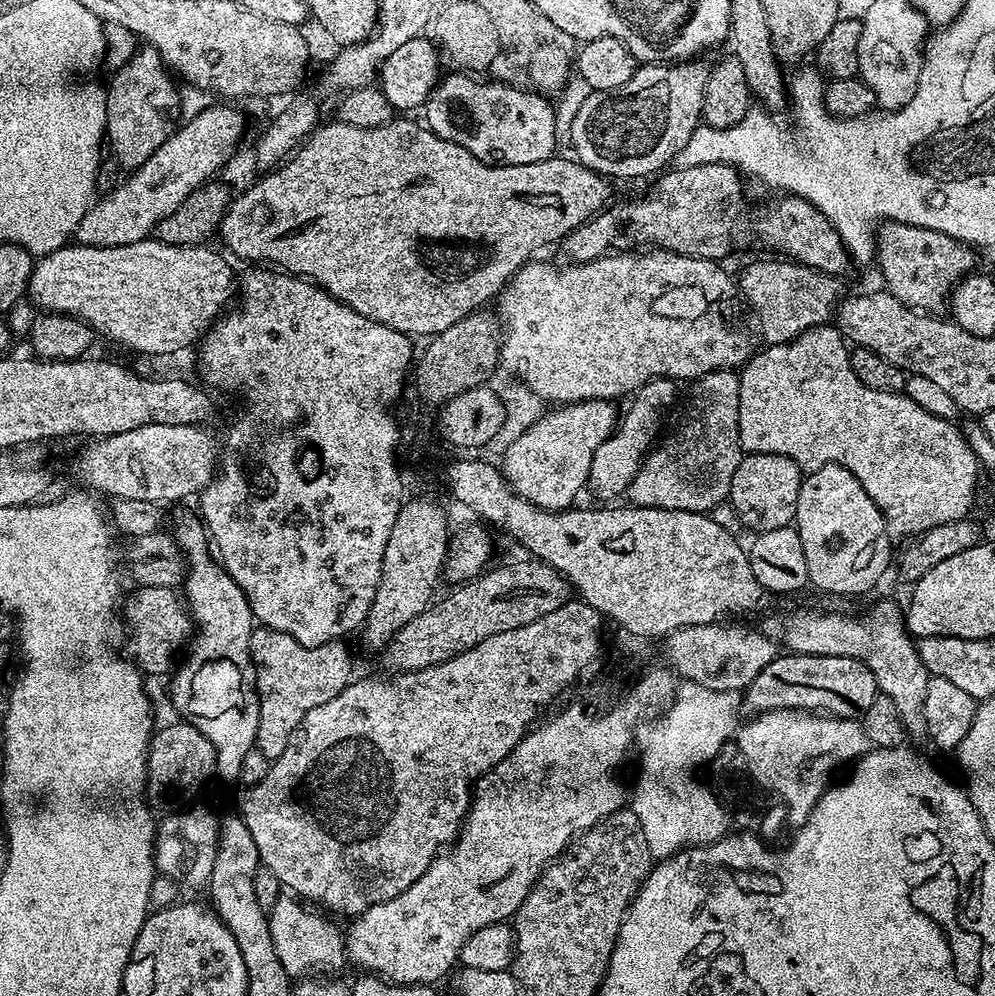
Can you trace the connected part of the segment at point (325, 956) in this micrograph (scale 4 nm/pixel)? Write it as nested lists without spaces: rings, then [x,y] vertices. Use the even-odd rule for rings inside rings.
[[[281,895],[280,901],[268,912],[268,925],[270,926],[270,936],[274,938],[274,950],[278,950],[278,958],[282,961],[285,973],[293,978],[304,978],[315,968],[321,968],[321,973],[332,974],[335,968],[340,968],[346,964],[346,936],[340,932],[327,920],[327,915],[319,916],[307,903],[301,902],[295,895]]]

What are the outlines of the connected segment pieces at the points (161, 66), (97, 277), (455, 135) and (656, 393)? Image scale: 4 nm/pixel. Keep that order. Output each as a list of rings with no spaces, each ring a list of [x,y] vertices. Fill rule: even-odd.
[[[147,46],[137,47],[134,58],[111,75],[112,81],[106,84],[104,98],[106,144],[112,147],[122,167],[135,170],[141,168],[146,158],[150,158],[150,154],[176,131],[175,120],[182,116],[182,92],[176,89],[177,81],[158,50]]]
[[[149,238],[146,240],[139,240],[138,242],[130,242],[126,246],[106,246],[105,248],[95,248],[94,246],[86,246],[85,244],[77,244],[75,242],[69,243],[67,246],[63,248],[59,248],[58,250],[54,250],[48,256],[41,256],[39,259],[33,263],[32,266],[32,277],[30,278],[30,282],[28,283],[28,291],[26,293],[27,299],[31,300],[32,303],[36,306],[37,309],[43,310],[44,312],[57,312],[58,314],[62,314],[63,316],[73,316],[74,318],[78,318],[82,322],[88,324],[92,327],[93,333],[97,337],[105,336],[108,340],[113,340],[116,344],[121,344],[124,348],[133,348],[136,352],[145,352],[148,356],[172,356],[175,352],[180,352],[183,348],[188,348],[197,343],[197,340],[200,337],[203,337],[204,333],[208,331],[209,328],[212,327],[213,324],[216,323],[218,317],[229,307],[230,301],[228,299],[233,299],[234,296],[234,276],[232,280],[232,268],[227,264],[226,261],[223,260],[222,257],[219,256],[218,253],[215,252],[214,249],[208,248],[212,246],[201,246],[198,244],[167,244],[166,242],[162,242],[159,238]]]
[[[468,74],[452,75],[456,76],[445,75],[437,83],[436,89],[428,95],[428,102],[422,108],[422,113],[428,119],[425,120],[427,127],[434,134],[470,150],[470,154],[474,154],[474,158],[478,158],[483,164],[529,164],[542,162],[554,155],[558,147],[556,109],[547,95],[499,82],[483,84],[480,81],[483,79]]]
[[[656,377],[644,384],[631,397],[632,402],[625,414],[623,411],[616,431],[594,452],[588,475],[590,492],[593,491],[600,498],[614,498],[622,496],[627,491],[646,453],[659,437],[658,432],[662,426],[664,412],[673,404],[676,388],[675,381]]]

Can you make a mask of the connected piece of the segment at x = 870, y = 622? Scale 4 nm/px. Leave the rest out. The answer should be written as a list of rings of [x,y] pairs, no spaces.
[[[880,600],[873,608],[868,608],[860,617],[847,616],[844,612],[819,612],[816,608],[792,608],[789,612],[776,612],[758,624],[759,631],[770,638],[781,649],[801,656],[845,656],[858,658],[874,674],[874,682],[879,695],[888,696],[896,719],[900,721],[905,733],[923,737],[927,730],[923,717],[923,702],[926,699],[926,686],[929,674],[918,658],[916,640],[910,635],[905,613],[892,600]]]

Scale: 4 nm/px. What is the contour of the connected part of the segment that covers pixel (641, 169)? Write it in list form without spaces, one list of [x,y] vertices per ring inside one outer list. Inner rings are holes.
[[[693,58],[671,66],[646,64],[637,67],[634,78],[630,78],[630,82],[626,82],[626,86],[622,86],[617,92],[593,91],[590,98],[582,102],[578,114],[574,114],[570,145],[576,151],[573,152],[575,159],[605,178],[617,176],[620,180],[628,180],[631,176],[651,177],[667,169],[673,163],[671,160],[675,161],[679,157],[686,142],[690,142],[694,130],[702,120],[702,94],[706,90],[709,65],[699,64],[700,62]]]

